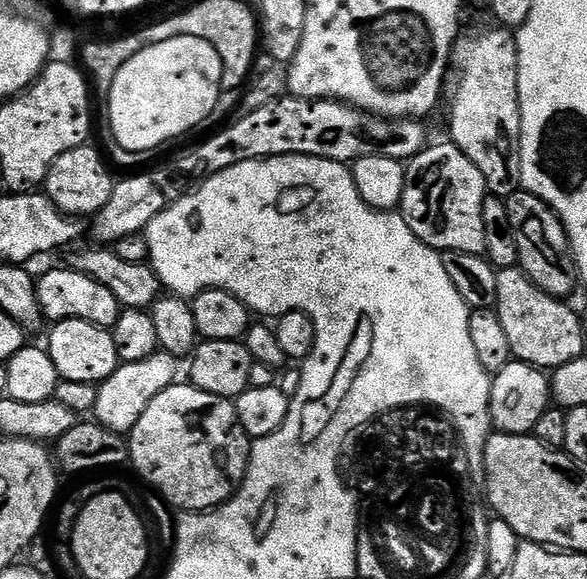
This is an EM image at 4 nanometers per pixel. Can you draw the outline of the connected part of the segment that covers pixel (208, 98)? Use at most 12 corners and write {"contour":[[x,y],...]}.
{"contour":[[205,39],[153,43],[105,94],[116,143],[197,128],[223,89]]}

